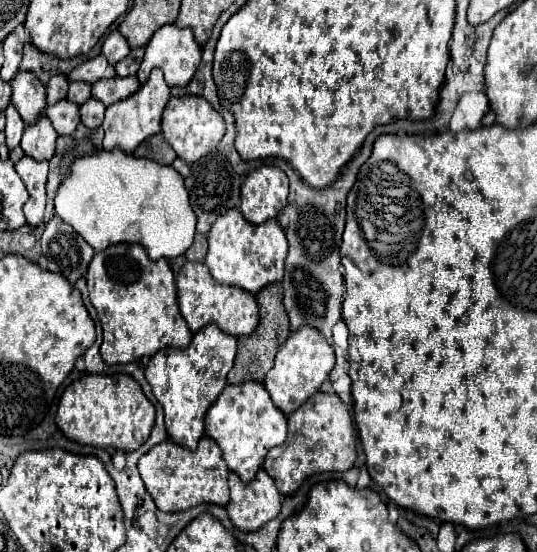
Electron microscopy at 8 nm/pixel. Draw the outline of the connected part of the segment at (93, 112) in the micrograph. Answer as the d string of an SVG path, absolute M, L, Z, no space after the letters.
M89 98L83 106L81 106L81 122L87 128L97 128L103 122L103 112L105 112L105 104L101 104L95 98Z

